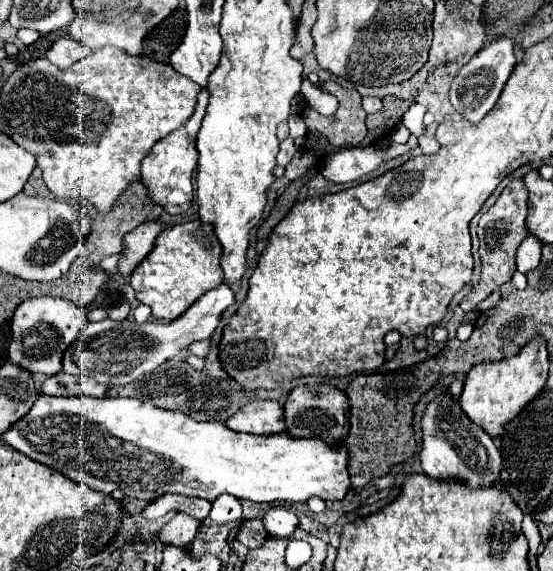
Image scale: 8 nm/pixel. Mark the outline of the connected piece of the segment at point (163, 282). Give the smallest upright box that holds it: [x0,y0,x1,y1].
[130,219,222,321]

